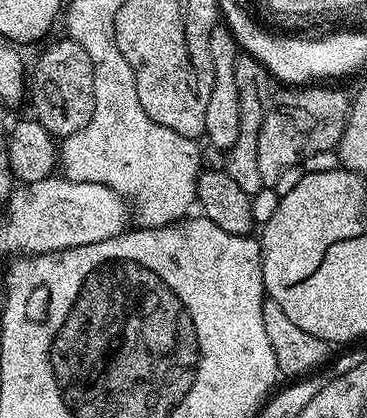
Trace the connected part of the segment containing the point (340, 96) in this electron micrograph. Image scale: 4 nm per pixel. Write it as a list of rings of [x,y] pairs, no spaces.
[[[291,86],[283,90],[287,92],[274,93],[257,138],[257,167],[261,170],[263,185],[277,183],[290,168],[297,167],[302,160],[307,160],[318,152],[338,149],[339,139],[347,125],[347,116],[351,112],[351,100],[341,89],[327,87],[331,86]]]

